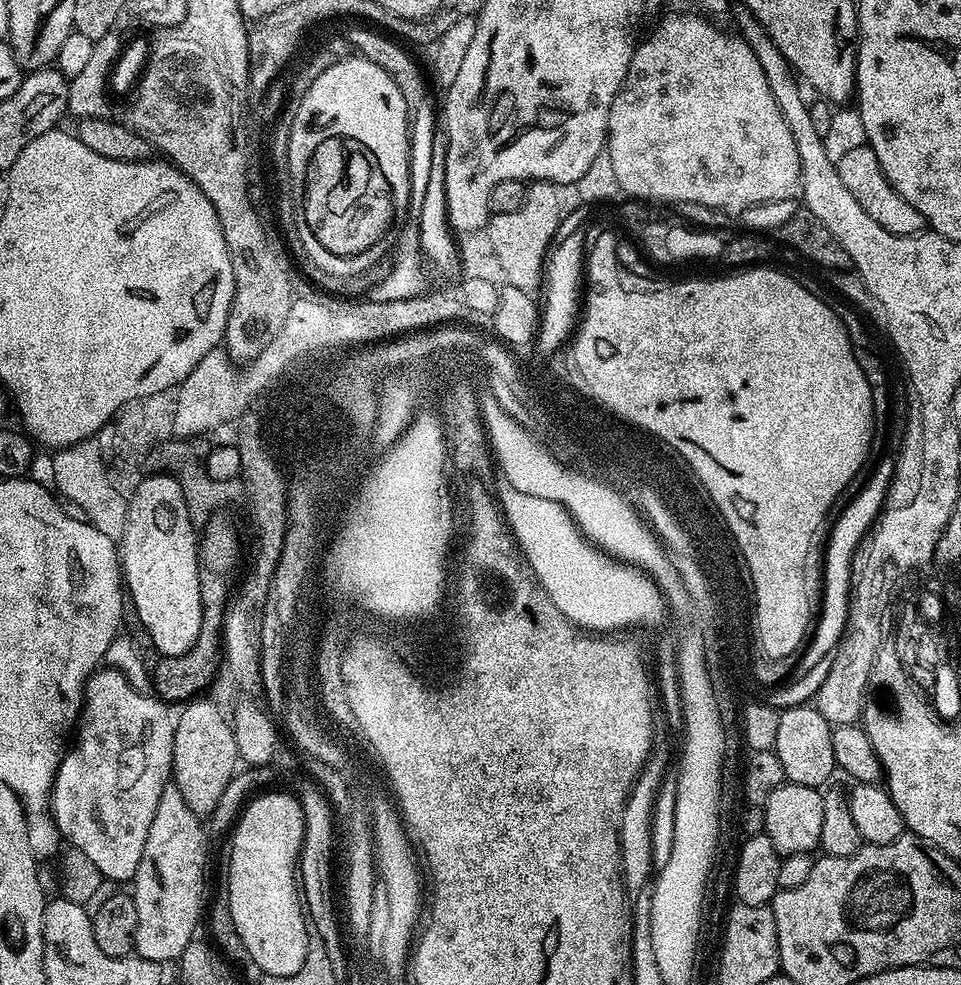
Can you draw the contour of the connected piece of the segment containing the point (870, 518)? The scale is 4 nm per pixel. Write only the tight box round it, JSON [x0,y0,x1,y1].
[794,490,885,678]

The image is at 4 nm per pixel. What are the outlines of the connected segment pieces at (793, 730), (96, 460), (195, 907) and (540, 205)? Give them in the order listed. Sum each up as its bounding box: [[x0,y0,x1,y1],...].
[[774,703,838,789],[51,438,128,542],[130,783,209,965],[486,180,570,293]]

